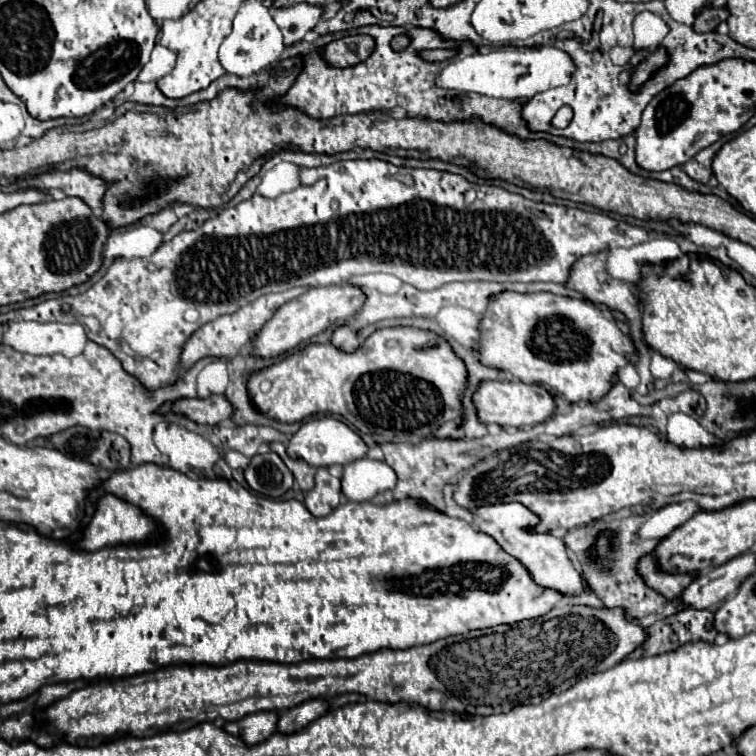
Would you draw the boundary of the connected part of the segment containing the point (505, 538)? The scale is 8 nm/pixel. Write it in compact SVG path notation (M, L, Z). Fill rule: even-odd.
M505 503L505 505L487 505L477 509L477 513L473 513L477 525L481 527L483 533L491 535L503 551L507 551L509 555L513 555L515 559L519 559L523 563L523 567L529 571L531 579L545 589L553 589L561 595L567 597L577 597L587 593L587 581L583 579L583 575L575 569L563 539L553 537L551 533L543 535L543 533L525 533L525 527L531 527L537 523L537 515L533 515L527 507L523 507L521 503Z

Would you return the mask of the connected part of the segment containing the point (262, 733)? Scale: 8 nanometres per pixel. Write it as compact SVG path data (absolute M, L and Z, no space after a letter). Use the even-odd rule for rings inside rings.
M259 711L259 713L245 715L239 721L225 723L223 729L235 737L241 737L247 747L253 747L253 745L269 739L275 733L277 719L279 719L279 715L273 711Z

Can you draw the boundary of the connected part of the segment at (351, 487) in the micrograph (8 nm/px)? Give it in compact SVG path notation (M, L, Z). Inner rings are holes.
M367 457L351 461L343 467L341 493L349 501L371 501L377 493L393 489L397 483L395 471L383 461L371 461Z

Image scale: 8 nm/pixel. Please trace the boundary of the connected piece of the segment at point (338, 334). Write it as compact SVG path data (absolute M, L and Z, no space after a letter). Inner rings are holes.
M347 325L335 329L335 333L333 333L333 337L331 337L331 343L333 343L337 349L345 351L345 353L353 353L353 351L359 347L357 333L355 333L351 327L347 327Z

